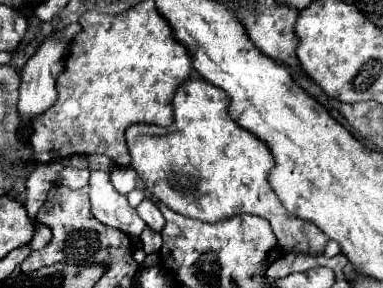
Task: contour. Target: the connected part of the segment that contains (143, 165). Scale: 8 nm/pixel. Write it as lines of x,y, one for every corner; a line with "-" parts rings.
185,79
173,97
175,119
171,127
137,123
127,129
131,167
145,181
153,199
185,217
213,223
241,213
259,215
269,221
279,247
285,247
285,251
321,253
327,237
313,223
293,219
285,213
267,183
269,167
273,167
271,151
229,117
227,105
221,89
203,79

